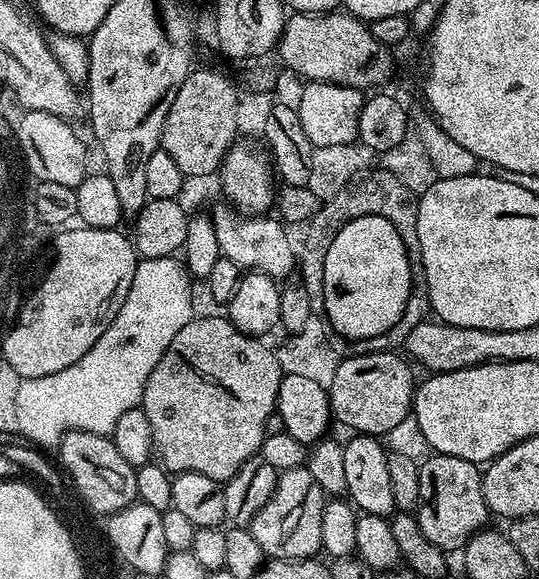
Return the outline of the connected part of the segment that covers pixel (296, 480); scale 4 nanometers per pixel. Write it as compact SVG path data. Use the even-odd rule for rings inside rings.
M305 467L279 472L279 481L273 498L261 506L249 525L252 537L261 546L264 557L277 560L309 560L320 555L321 518L325 494L317 486L317 478Z

